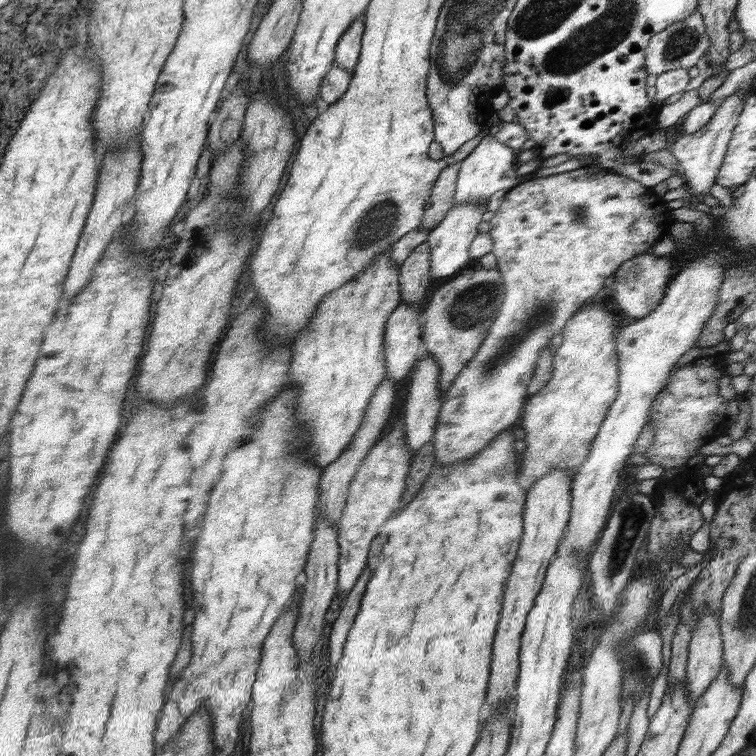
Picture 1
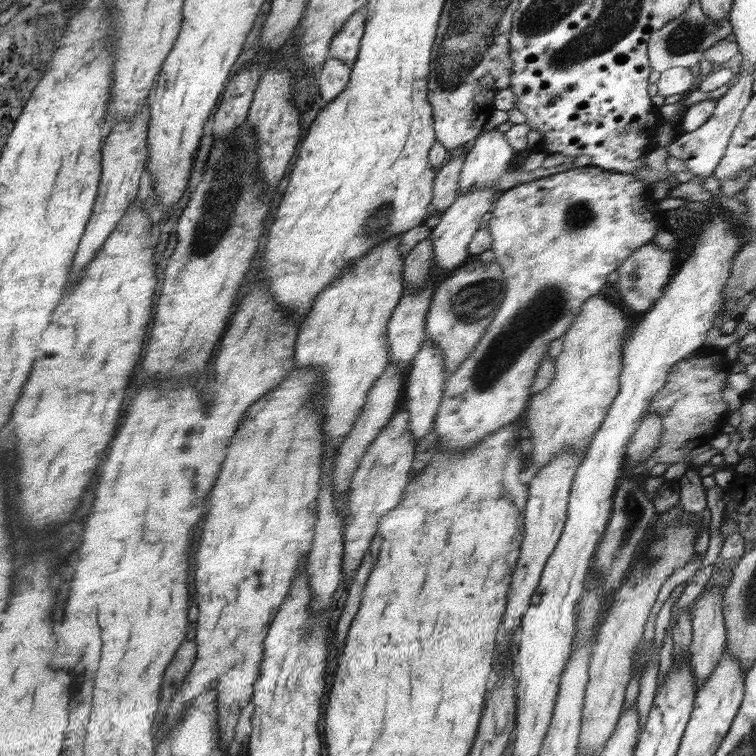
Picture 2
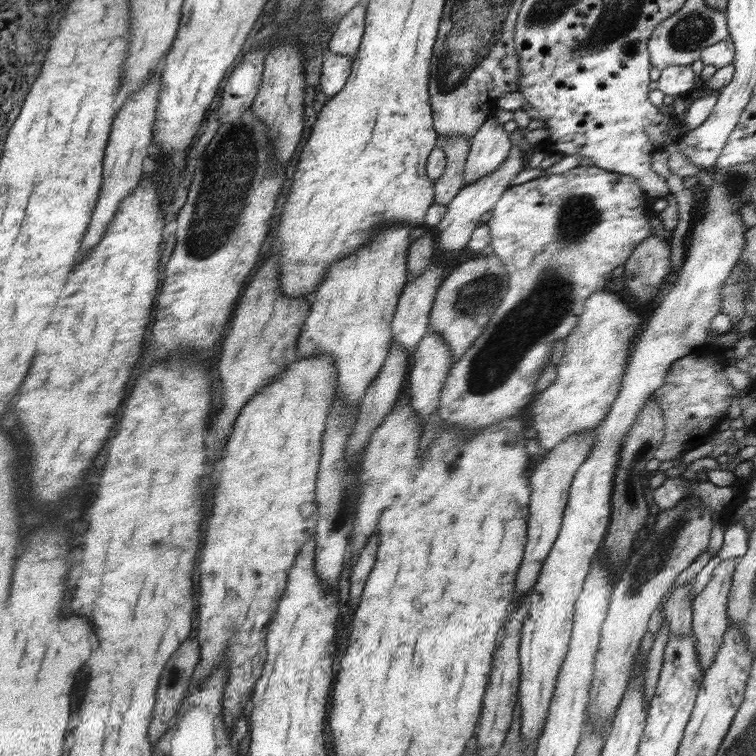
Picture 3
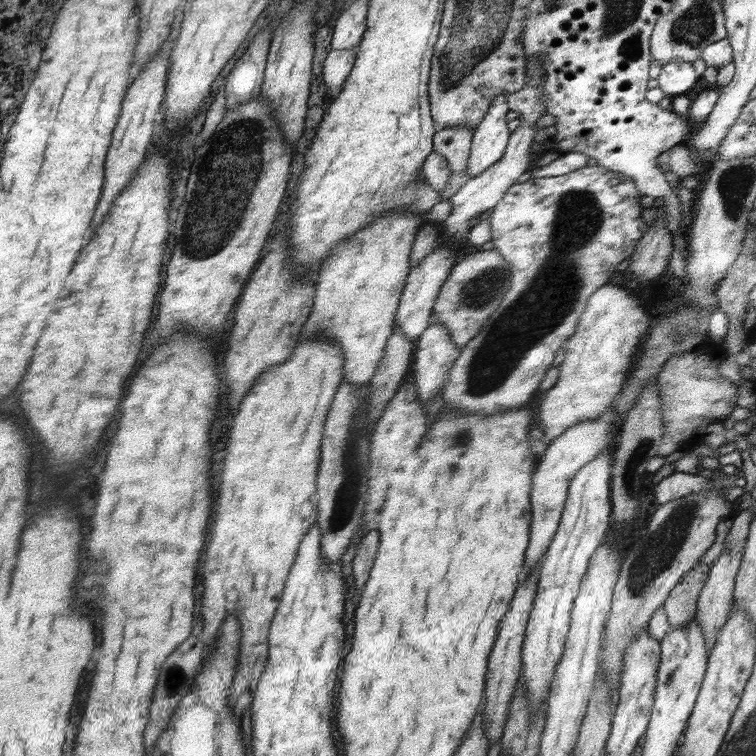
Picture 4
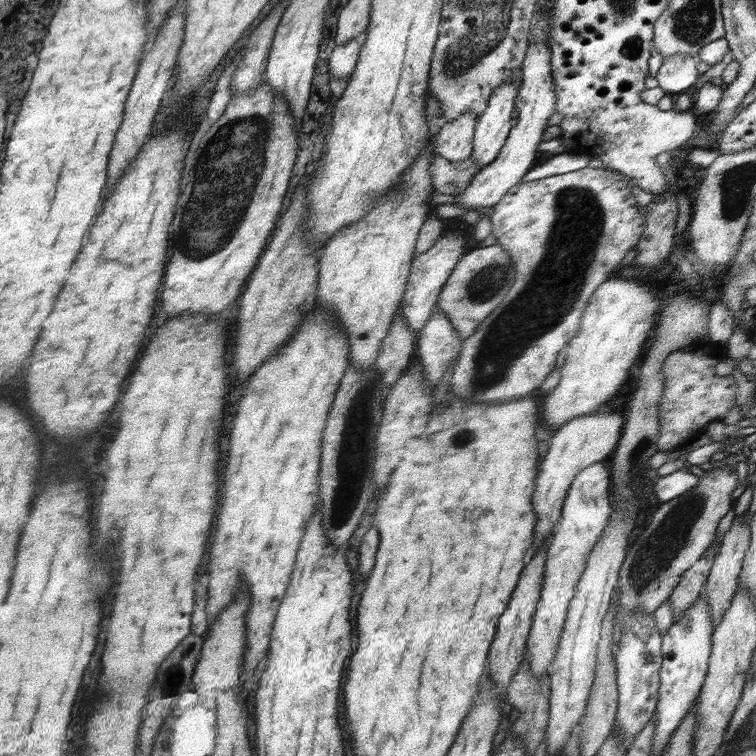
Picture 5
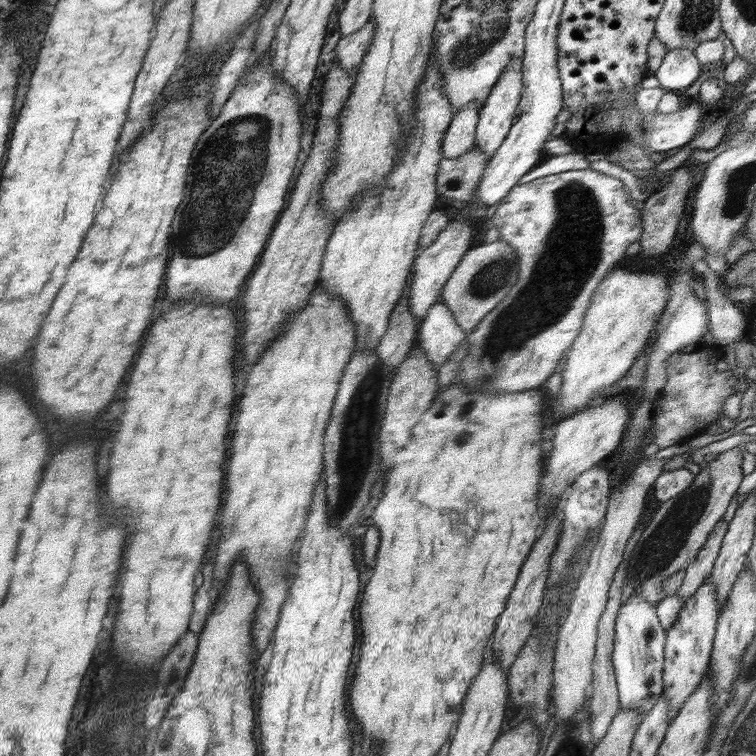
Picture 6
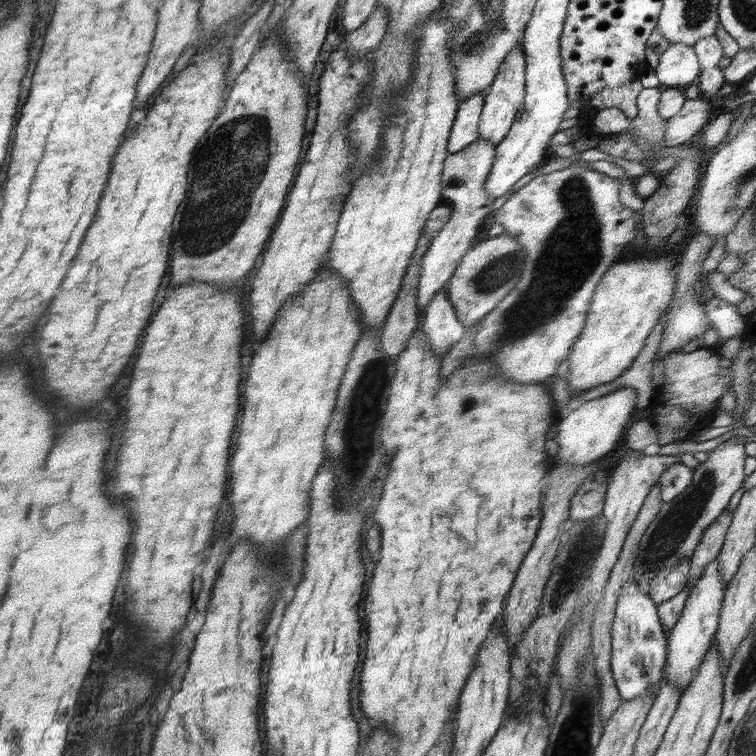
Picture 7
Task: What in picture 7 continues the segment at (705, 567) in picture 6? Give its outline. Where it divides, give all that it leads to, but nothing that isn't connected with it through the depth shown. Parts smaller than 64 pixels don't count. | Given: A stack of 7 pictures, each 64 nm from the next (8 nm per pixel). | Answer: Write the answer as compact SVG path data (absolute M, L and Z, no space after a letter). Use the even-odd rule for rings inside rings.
M726 507L720 516L706 528L706 532L702 534L698 546L690 555L688 566L690 566L690 576L687 582L694 586L700 575L705 571L706 566L710 566L712 560L716 560L722 549L723 541L728 533L733 512Z

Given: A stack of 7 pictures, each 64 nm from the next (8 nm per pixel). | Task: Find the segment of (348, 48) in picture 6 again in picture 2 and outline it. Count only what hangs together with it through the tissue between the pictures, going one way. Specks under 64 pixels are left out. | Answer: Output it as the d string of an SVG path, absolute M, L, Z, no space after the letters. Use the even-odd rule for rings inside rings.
M330 57L330 60L317 73L318 92L324 102L330 102L337 98L337 94L347 88L352 70L342 60Z

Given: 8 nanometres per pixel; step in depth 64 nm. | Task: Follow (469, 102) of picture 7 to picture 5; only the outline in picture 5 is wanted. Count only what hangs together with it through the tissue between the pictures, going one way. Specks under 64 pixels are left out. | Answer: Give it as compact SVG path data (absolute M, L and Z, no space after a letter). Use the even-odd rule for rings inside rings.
M462 114L460 118L443 124L435 134L435 154L450 162L466 161L473 153L476 125L476 114Z

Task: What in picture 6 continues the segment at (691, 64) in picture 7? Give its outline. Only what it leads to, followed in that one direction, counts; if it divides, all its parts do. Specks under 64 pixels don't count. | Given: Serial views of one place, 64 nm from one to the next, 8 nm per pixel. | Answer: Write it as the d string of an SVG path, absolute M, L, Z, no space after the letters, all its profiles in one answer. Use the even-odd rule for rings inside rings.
M678 48L667 52L655 76L665 92L683 93L703 72L692 50Z

